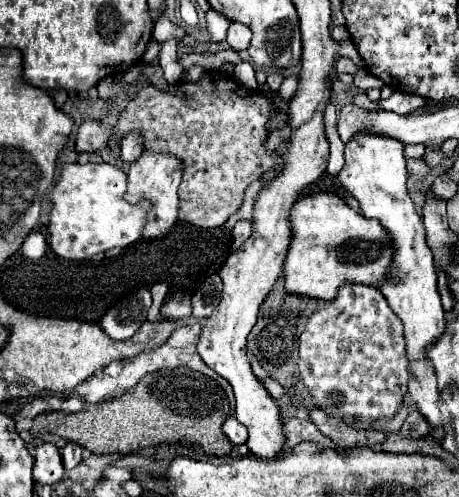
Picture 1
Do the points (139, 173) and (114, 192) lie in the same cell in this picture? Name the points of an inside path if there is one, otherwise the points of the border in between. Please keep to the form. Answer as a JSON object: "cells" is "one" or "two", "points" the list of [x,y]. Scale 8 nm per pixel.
{"cells":"two","points":[[127,174],[128,183],[125,195],[127,201],[133,205],[148,201],[150,205],[144,229],[142,230],[142,238]]}

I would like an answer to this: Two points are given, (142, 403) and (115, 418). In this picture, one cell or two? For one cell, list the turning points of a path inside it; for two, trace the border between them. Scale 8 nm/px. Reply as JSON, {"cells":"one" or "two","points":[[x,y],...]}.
{"cells":"one","points":[[129,416]]}

